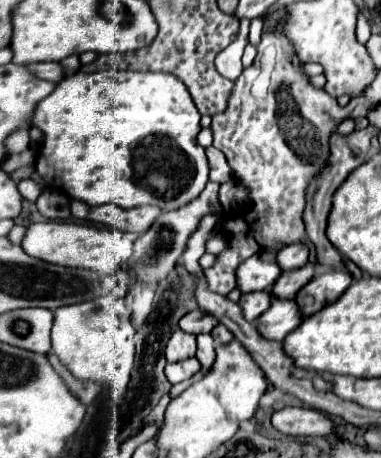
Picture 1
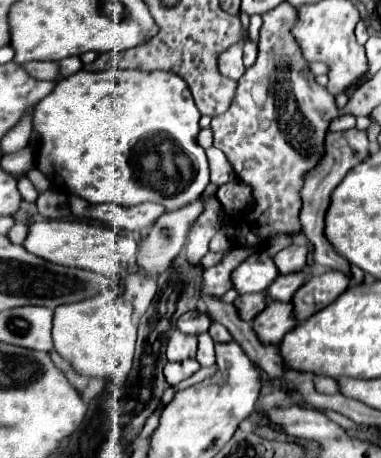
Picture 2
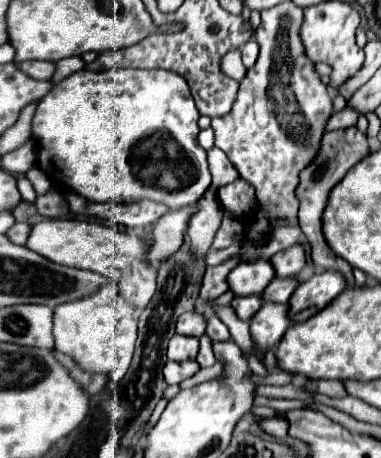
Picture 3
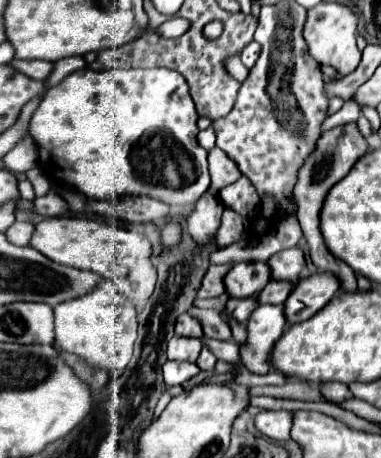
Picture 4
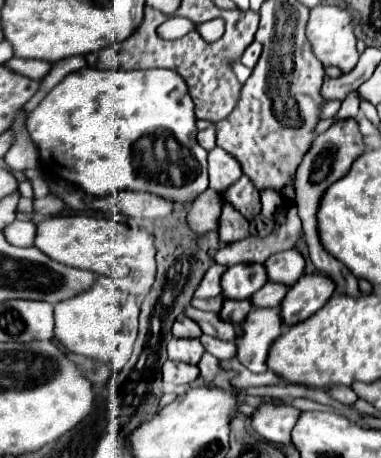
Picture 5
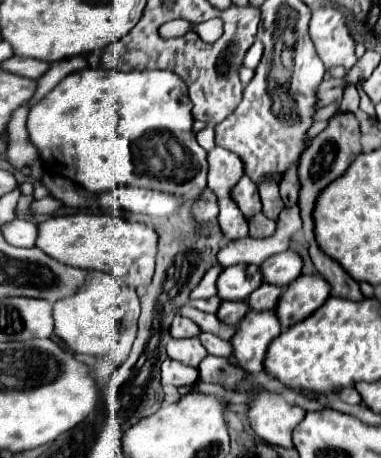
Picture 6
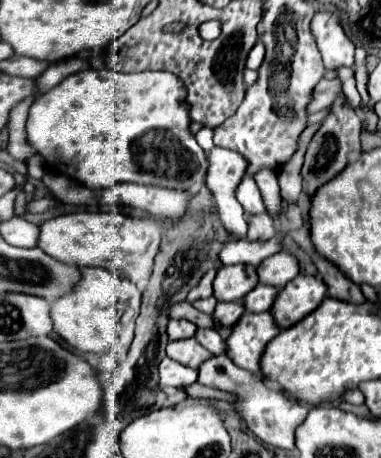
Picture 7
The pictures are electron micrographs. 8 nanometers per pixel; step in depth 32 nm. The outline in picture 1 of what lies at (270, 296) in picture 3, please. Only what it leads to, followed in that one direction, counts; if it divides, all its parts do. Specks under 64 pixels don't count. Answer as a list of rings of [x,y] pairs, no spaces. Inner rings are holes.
[[[306,264],[304,268],[294,270],[294,272],[284,272],[270,288],[270,294],[280,300],[290,300],[312,278],[312,274],[314,274],[314,264]]]

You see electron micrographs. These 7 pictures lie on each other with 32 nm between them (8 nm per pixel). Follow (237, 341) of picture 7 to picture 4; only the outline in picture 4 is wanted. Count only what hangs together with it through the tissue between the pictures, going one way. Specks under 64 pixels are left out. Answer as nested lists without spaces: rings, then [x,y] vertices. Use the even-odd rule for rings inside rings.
[[[258,306],[248,318],[248,340],[240,344],[240,362],[254,374],[266,374],[268,354],[286,326],[284,306]]]

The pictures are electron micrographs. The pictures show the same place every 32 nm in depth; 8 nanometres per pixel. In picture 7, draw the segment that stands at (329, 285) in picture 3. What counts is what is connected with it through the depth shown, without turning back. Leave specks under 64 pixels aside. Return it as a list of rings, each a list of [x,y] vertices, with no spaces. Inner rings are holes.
[[[296,276],[290,280],[272,302],[270,314],[280,330],[290,328],[298,320],[302,320],[308,312],[312,312],[324,298],[326,286],[322,280],[314,276]]]

